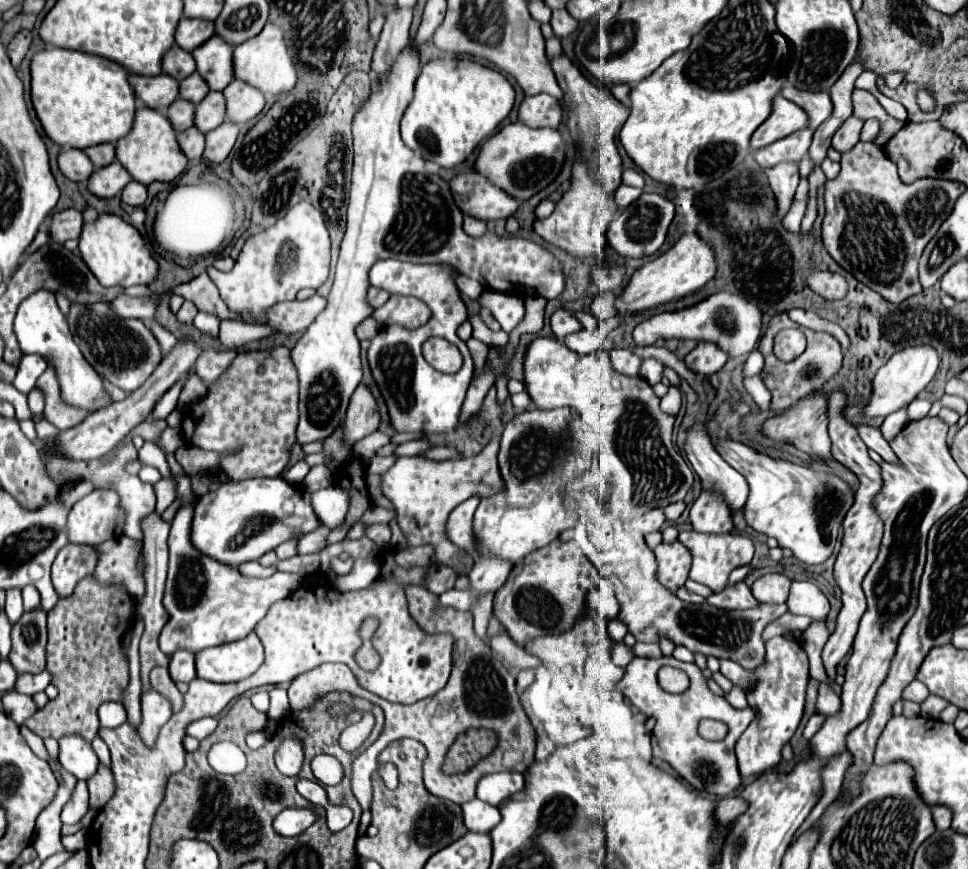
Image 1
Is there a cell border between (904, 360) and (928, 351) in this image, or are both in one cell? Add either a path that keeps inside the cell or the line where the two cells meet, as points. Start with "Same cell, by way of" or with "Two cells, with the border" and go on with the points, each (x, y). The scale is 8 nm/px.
Same cell, by way of (916, 356)

